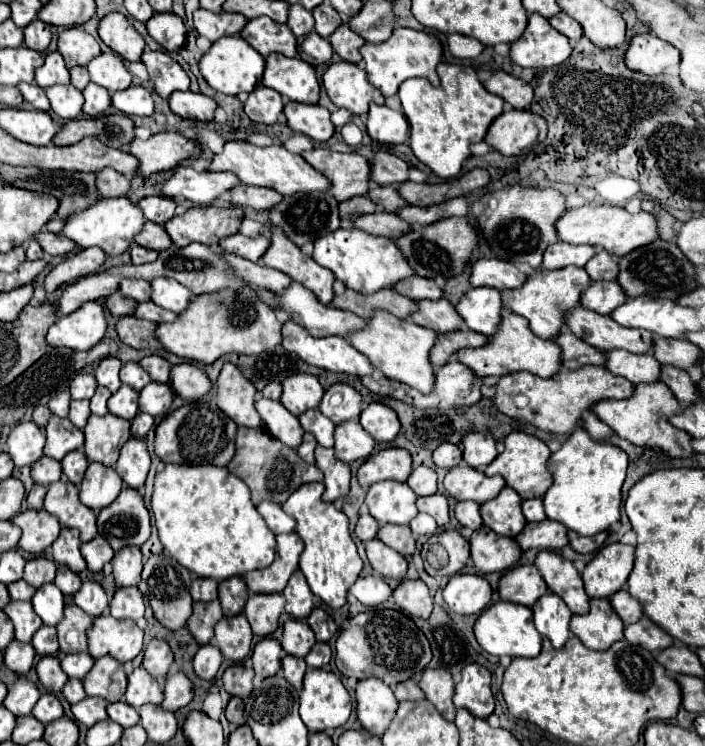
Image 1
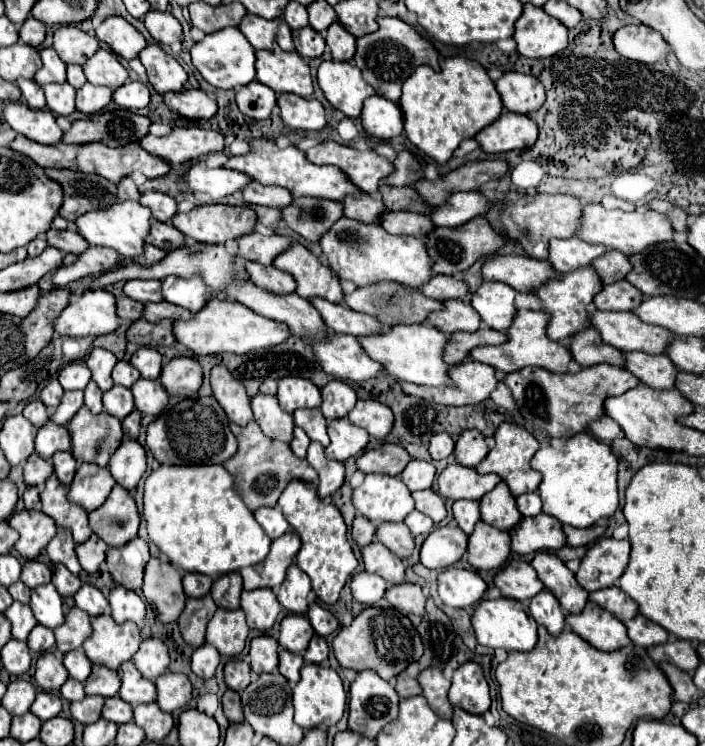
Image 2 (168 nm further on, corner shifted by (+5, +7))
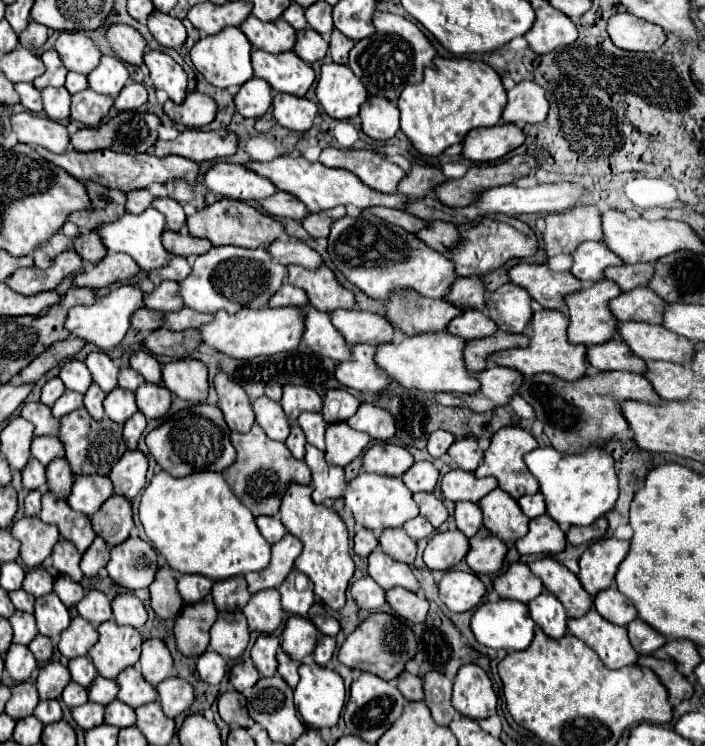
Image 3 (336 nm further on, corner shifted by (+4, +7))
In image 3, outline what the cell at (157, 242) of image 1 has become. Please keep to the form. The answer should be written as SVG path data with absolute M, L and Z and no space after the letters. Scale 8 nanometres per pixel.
M166 230L162 234L162 244L164 248L168 248L170 254L178 256L192 256L192 254L200 256L212 248L212 244L204 238L194 238L186 232L172 232L172 230Z

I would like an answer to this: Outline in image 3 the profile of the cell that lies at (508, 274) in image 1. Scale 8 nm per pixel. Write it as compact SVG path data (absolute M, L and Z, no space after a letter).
M520 262L508 270L510 282L522 286L534 300L544 308L560 308L560 300L568 292L578 292L582 288L570 272L554 272L546 264Z

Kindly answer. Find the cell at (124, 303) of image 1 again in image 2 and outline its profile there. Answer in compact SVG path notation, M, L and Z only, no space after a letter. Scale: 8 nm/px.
M121 296L119 302L117 302L117 314L119 318L123 320L129 320L129 322L137 322L143 318L143 304L137 302L137 300L131 300L127 296Z

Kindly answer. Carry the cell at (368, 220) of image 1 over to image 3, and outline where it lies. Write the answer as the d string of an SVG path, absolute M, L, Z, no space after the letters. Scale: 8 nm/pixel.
M430 220L430 222L426 222L426 228L418 230L416 236L422 242L426 242L428 246L436 248L438 252L442 252L442 254L448 248L452 248L452 244L456 244L456 240L460 238L456 226L450 224L450 222L442 222L442 220Z

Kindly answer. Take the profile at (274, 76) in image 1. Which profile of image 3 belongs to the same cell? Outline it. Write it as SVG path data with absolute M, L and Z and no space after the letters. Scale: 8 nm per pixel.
M252 50L254 76L266 80L276 92L304 96L314 82L314 70L308 62L300 60L292 50L282 54L268 54Z

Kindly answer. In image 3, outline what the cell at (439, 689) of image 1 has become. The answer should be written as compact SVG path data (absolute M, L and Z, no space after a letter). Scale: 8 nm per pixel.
M434 670L426 672L422 680L424 680L424 694L426 694L424 702L428 704L432 718L436 720L436 724L448 726L456 716L456 710L450 704L452 682L444 674Z

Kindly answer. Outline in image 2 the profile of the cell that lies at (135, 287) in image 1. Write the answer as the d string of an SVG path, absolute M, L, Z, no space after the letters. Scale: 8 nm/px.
M131 280L123 288L125 296L139 300L139 302L161 302L161 280Z

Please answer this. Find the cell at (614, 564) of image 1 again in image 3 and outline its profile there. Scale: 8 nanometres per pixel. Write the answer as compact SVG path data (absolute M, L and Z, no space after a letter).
M600 538L600 540L596 540L594 544L590 544L586 548L586 552L580 558L578 580L582 582L584 590L590 592L590 596L596 596L600 590L606 590L606 588L610 588L614 584L614 576L618 572L618 566L626 558L628 550L630 550L630 542L616 540L616 538Z

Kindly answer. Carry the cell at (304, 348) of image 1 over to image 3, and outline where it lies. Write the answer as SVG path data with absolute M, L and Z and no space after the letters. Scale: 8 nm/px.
M354 344L350 346L352 358L336 364L336 380L360 392L380 392L388 386L388 374L374 364L376 346L372 344Z

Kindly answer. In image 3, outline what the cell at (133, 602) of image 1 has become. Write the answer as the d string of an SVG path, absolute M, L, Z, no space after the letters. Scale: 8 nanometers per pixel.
M134 592L118 594L112 600L112 612L114 612L116 624L120 624L120 626L128 624L128 626L140 628L148 620L148 612L146 612L142 600Z

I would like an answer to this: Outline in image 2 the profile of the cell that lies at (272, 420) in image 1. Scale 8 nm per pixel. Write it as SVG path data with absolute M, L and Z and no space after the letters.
M257 394L251 398L251 408L255 414L255 422L265 436L281 442L289 442L293 438L293 416L279 406L275 396Z

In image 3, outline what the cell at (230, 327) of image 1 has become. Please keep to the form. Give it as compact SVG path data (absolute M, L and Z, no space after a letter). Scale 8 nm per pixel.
M242 308L236 314L228 314L224 310L214 314L210 324L198 328L200 338L210 348L230 356L230 358L256 358L270 356L278 352L294 350L302 340L302 320L298 308Z

